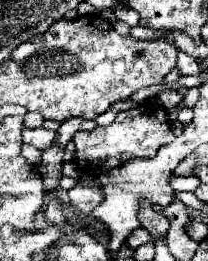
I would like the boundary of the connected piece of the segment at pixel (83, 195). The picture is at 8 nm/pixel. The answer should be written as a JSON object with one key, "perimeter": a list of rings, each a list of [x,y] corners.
{"perimeter":[[[80,181],[68,191],[68,195],[70,195],[70,201],[72,201],[74,209],[78,209],[80,213],[86,213],[86,215],[88,215],[96,205],[102,203],[100,191],[90,189],[90,187],[86,187],[84,183],[80,183]]]}

